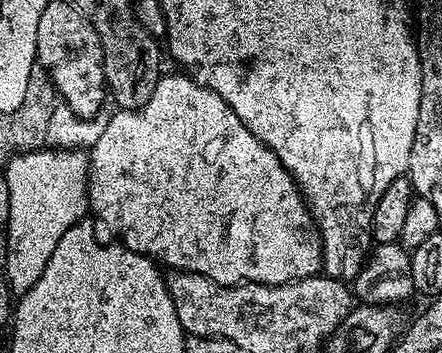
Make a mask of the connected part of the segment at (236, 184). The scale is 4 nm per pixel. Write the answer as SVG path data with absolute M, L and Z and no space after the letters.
M186 74L178 75L160 75L157 90L153 90L153 98L149 98L145 106L115 110L107 116L104 134L89 149L87 198L93 216L95 212L94 219L100 225L103 223L115 235L112 237L121 241L124 248L142 252L143 255L154 258L160 265L168 264L168 269L196 272L218 284L281 285L320 275L323 272L323 240L319 236L319 227L315 225L315 219L311 216L311 209L308 208L307 201L299 191L299 185L295 183L291 172L243 125L241 118L233 114L233 110L227 105L225 98L221 98L221 94L213 94L213 90L195 83Z

